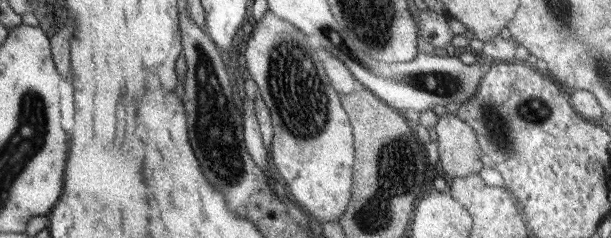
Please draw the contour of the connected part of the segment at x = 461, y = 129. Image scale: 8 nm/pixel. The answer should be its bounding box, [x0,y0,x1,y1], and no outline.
[435,112,483,180]

